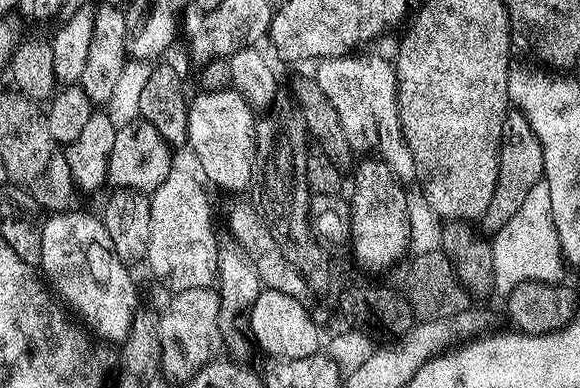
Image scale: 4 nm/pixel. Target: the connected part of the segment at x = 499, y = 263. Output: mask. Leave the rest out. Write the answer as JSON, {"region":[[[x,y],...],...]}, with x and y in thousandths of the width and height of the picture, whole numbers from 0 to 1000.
{"region":[[[938,469],[922,474],[916,497],[909,497],[909,518],[895,528],[895,549],[888,549],[888,559],[848,608],[847,634],[859,753],[881,753],[897,729],[960,729],[966,722],[969,637],[950,544],[947,485]]]}

